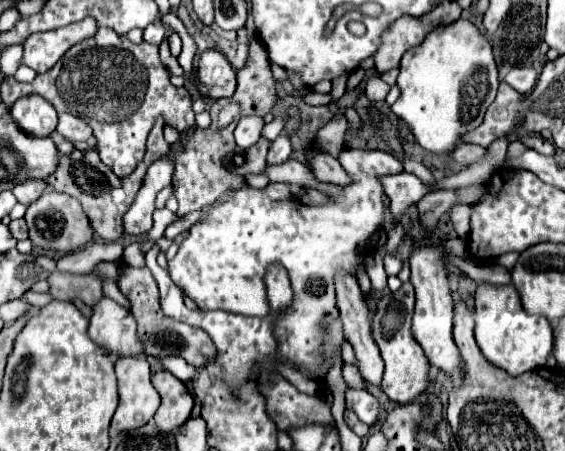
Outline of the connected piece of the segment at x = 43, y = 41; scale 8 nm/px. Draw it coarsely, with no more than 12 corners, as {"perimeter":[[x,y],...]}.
{"perimeter":[[93,18],[37,32],[23,42],[21,64],[51,70],[73,44],[97,32]]}

